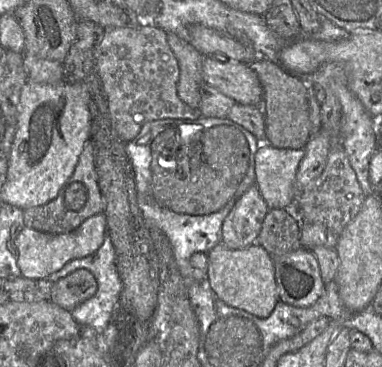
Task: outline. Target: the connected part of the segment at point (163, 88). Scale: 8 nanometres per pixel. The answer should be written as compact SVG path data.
M158 27L106 28L97 49L96 70L108 99L113 125L125 143L133 140L142 126L150 121L166 118L195 120L202 116L199 109L188 106L178 96L179 64L168 45L167 33Z

